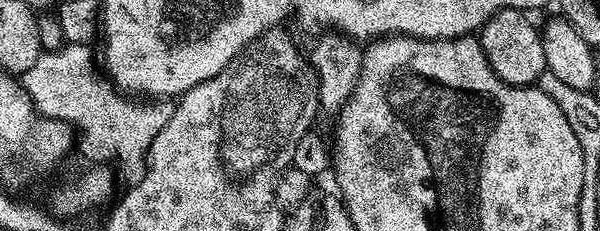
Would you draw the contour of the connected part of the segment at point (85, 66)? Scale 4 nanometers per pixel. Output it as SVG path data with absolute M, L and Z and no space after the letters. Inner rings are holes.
M68 43L57 50L43 51L39 59L35 59L35 67L20 74L19 80L41 116L66 121L73 126L79 134L79 149L81 145L81 153L89 163L112 163L118 170L121 168L125 173L133 173L132 180L139 182L145 174L145 162L151 143L155 135L167 127L167 119L171 119L173 114L174 102L169 99L153 99L145 103L149 105L140 105L137 102L140 100L122 93L112 80L104 76L97 77L93 70L93 51L88 45Z

